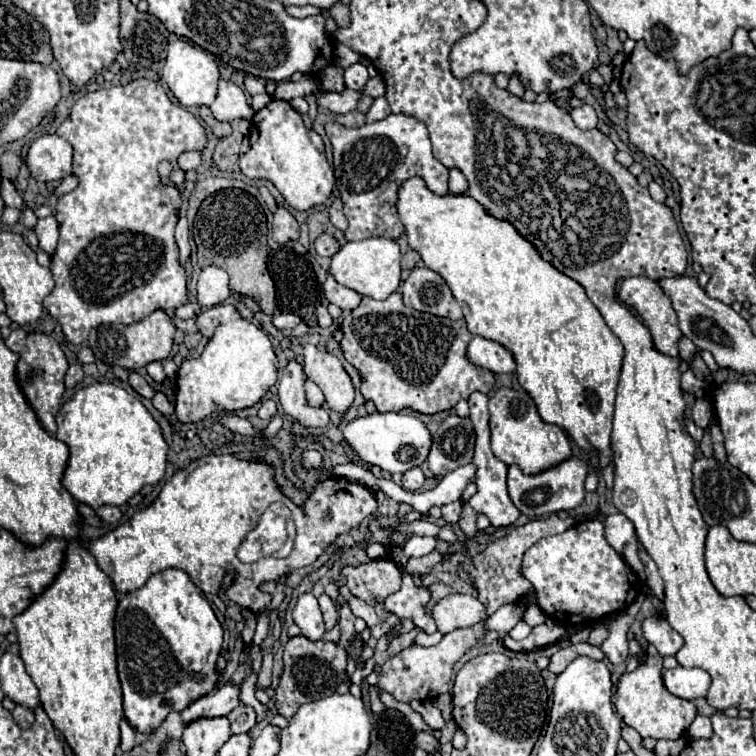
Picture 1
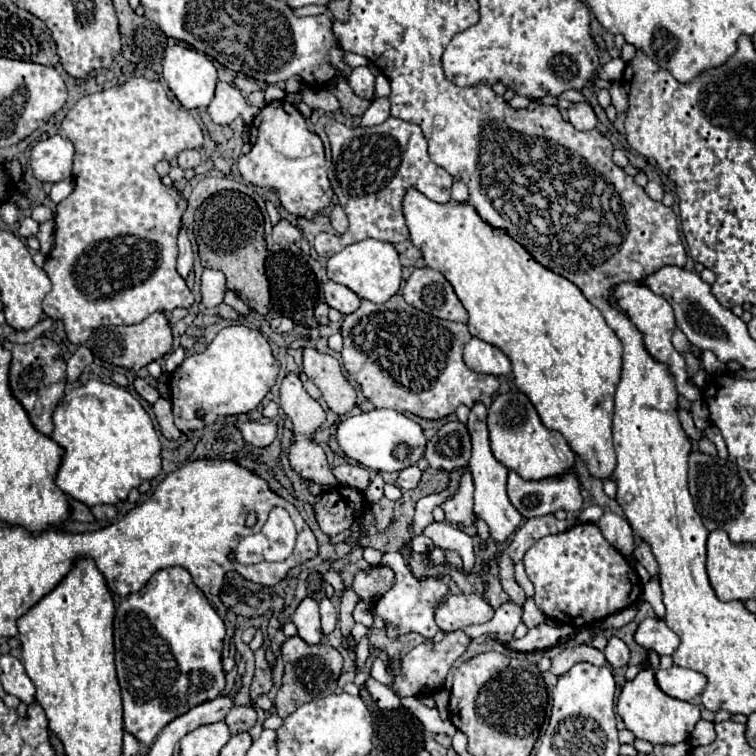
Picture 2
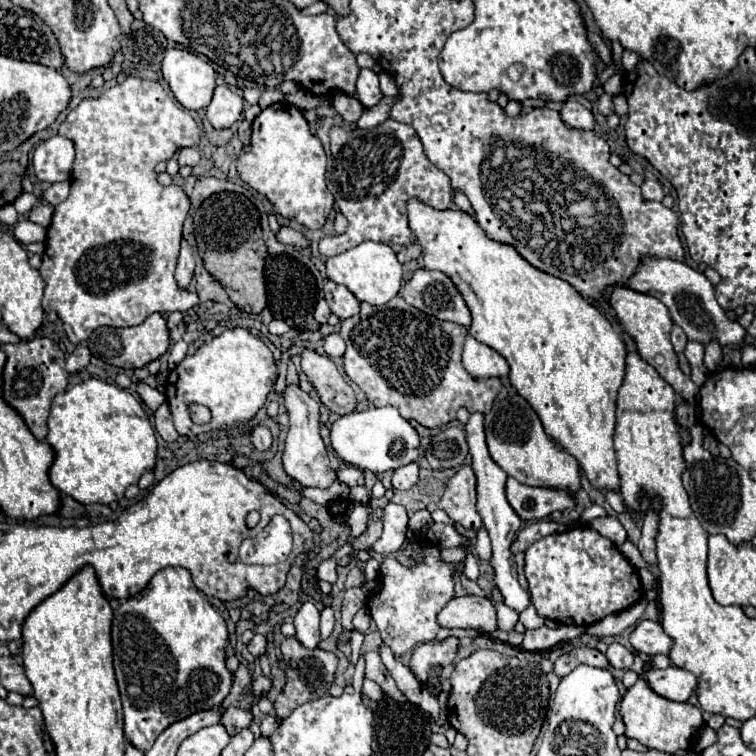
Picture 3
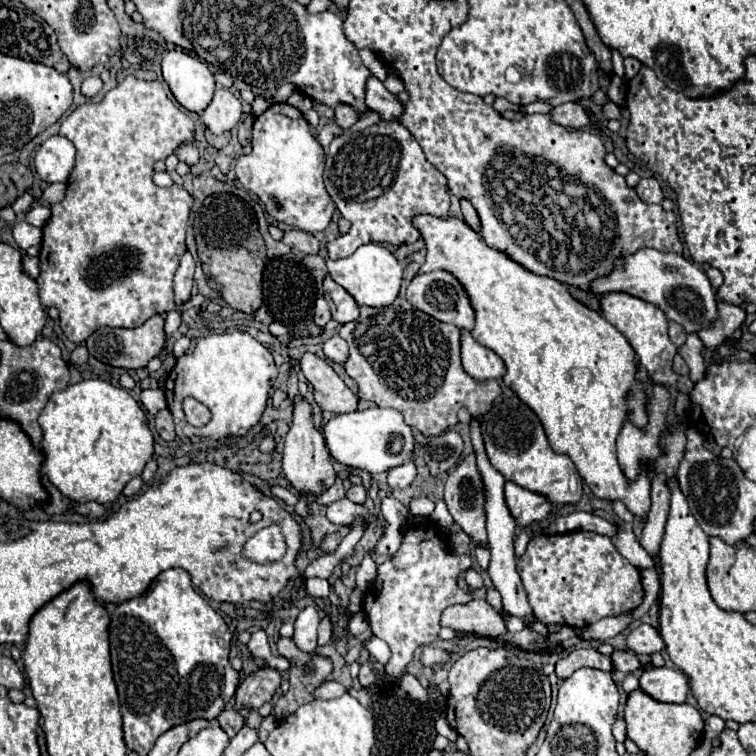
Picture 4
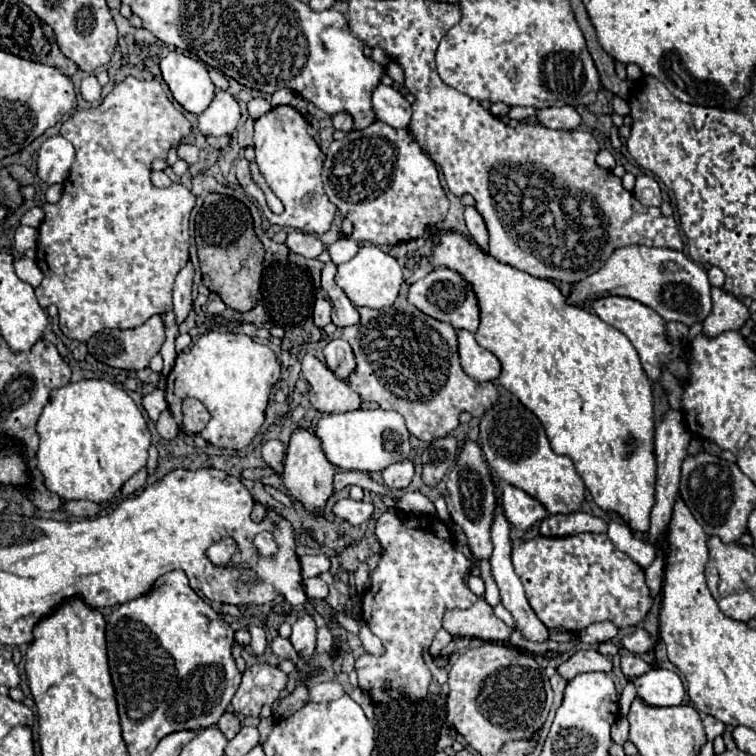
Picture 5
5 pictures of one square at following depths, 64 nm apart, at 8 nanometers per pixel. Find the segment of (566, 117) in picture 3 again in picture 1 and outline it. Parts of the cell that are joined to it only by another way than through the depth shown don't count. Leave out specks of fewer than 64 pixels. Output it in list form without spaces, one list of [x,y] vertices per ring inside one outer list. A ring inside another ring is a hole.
[[[584,104],[584,106],[580,106],[580,108],[570,110],[570,114],[572,114],[572,118],[574,118],[576,126],[578,126],[578,128],[582,128],[582,130],[596,128],[596,124],[598,124],[598,116],[596,116],[594,108],[592,108],[592,106],[588,106],[588,104]]]

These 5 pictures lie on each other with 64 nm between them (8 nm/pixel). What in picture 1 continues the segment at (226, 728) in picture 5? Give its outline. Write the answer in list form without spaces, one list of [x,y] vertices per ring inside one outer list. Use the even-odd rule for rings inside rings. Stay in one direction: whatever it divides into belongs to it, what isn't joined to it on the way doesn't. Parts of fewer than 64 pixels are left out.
[[[240,704],[238,708],[234,708],[228,714],[228,720],[232,724],[232,734],[242,734],[242,732],[250,732],[254,728],[256,714],[254,714],[254,708],[252,706]]]

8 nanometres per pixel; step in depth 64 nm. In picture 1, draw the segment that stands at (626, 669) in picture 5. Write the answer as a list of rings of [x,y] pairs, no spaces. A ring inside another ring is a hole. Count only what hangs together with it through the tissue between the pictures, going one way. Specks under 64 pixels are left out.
[[[632,604],[626,610],[628,614],[618,616],[616,620],[610,622],[610,636],[602,642],[600,650],[606,654],[606,658],[612,664],[622,664],[628,658],[628,628],[636,616],[636,608],[638,604]]]

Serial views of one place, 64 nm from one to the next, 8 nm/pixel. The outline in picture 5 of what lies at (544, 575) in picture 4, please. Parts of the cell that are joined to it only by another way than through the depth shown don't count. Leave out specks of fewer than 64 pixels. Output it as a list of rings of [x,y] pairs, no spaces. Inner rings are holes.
[[[574,534],[562,538],[536,536],[528,542],[514,540],[512,562],[518,578],[524,584],[526,598],[532,610],[536,612],[540,622],[550,630],[580,632],[588,628],[588,624],[604,620],[614,622],[622,630],[642,622],[652,606],[652,598],[648,596],[648,586],[644,582],[644,570],[634,564],[624,552],[620,552],[606,534]]]

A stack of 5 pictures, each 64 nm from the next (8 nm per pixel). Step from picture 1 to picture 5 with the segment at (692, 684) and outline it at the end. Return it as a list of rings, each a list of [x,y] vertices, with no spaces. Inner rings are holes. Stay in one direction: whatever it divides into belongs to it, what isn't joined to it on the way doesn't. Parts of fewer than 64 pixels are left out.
[[[652,668],[644,676],[634,678],[634,684],[638,696],[650,706],[678,706],[686,696],[680,676],[664,668]]]

